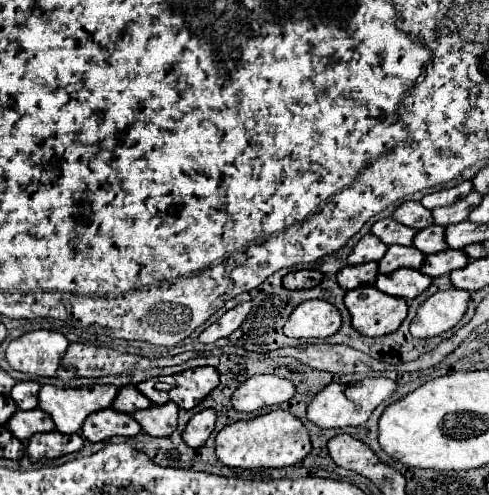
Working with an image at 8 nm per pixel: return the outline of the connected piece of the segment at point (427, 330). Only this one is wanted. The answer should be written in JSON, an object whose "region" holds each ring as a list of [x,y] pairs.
{"region":[[[454,287],[434,293],[418,307],[416,317],[410,323],[412,337],[436,337],[452,329],[464,317],[468,301],[470,293]]]}

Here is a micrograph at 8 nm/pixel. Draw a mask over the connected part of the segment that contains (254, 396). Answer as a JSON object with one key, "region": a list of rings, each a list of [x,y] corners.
{"region":[[[254,375],[244,381],[232,395],[232,405],[236,411],[256,411],[262,407],[272,407],[288,401],[294,395],[294,385],[288,379],[276,375]]]}

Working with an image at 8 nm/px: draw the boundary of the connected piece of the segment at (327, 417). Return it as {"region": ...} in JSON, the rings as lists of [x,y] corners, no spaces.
{"region":[[[374,377],[374,379],[362,379],[354,385],[342,385],[342,383],[330,383],[326,385],[308,405],[306,413],[308,419],[322,427],[322,429],[332,429],[332,427],[346,427],[346,425],[362,425],[372,411],[376,409],[376,405],[380,405],[382,401],[386,401],[392,391],[396,389],[396,383],[392,379],[384,379],[384,377]]]}

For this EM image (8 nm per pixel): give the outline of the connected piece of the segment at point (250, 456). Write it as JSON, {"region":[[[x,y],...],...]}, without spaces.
{"region":[[[270,411],[246,421],[226,425],[216,435],[216,455],[228,467],[258,469],[258,467],[290,467],[302,463],[310,453],[308,429],[288,411]]]}

